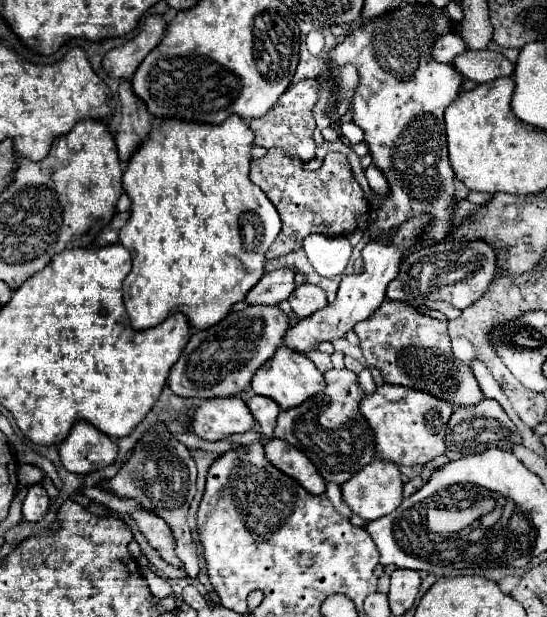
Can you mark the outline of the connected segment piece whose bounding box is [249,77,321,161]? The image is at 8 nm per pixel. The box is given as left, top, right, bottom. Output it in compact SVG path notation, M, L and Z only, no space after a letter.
M301 79L295 85L291 85L281 97L275 107L259 119L251 121L251 129L255 133L255 145L271 149L283 149L287 155L299 157L301 161L313 161L315 159L315 143L313 143L313 131L315 131L315 117L313 117L313 107L317 103L319 95L319 79Z

